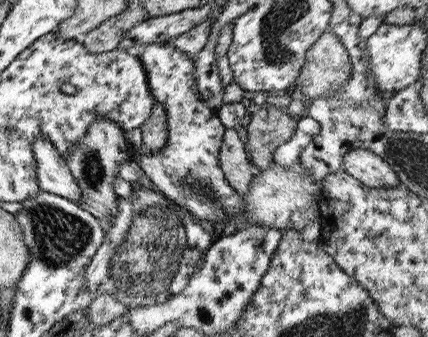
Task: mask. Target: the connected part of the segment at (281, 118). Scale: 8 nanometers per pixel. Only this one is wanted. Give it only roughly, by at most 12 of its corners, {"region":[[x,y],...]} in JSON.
{"region":[[277,106],[254,114],[247,128],[253,166],[269,168],[293,136],[297,118]]}

